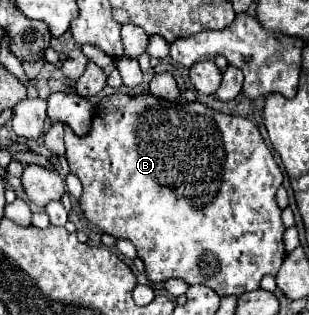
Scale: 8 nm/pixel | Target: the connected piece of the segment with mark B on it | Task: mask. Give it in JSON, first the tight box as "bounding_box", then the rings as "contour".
{"bounding_box":[64,93,286,297],"contour":[[[116,93],[112,97],[106,97],[100,101],[100,107],[94,115],[92,121],[92,129],[86,137],[78,137],[70,127],[64,127],[64,143],[66,143],[66,159],[70,165],[70,171],[82,181],[84,193],[80,197],[80,207],[86,215],[88,221],[92,221],[94,225],[98,225],[104,233],[114,235],[114,237],[122,237],[128,239],[136,245],[138,257],[144,261],[146,265],[146,277],[156,283],[156,281],[166,281],[166,279],[182,279],[188,285],[196,285],[202,283],[210,289],[214,289],[220,297],[226,295],[242,295],[246,291],[254,291],[260,287],[260,281],[264,275],[276,275],[286,251],[284,251],[284,243],[282,243],[282,235],[284,235],[284,225],[282,225],[282,209],[276,203],[276,189],[282,185],[284,177],[280,167],[276,165],[270,149],[266,147],[258,127],[254,123],[250,123],[244,117],[238,115],[224,115],[218,113],[214,109],[210,109],[204,103],[184,103],[184,101],[164,101],[158,99],[154,95],[138,95],[138,97],[130,97],[130,95],[122,95]]]}

